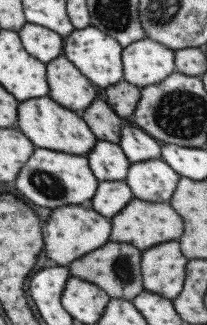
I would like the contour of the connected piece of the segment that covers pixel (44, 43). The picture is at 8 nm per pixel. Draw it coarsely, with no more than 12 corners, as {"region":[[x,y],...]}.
{"region":[[28,22],[23,50],[43,64],[59,56],[64,38]]}

